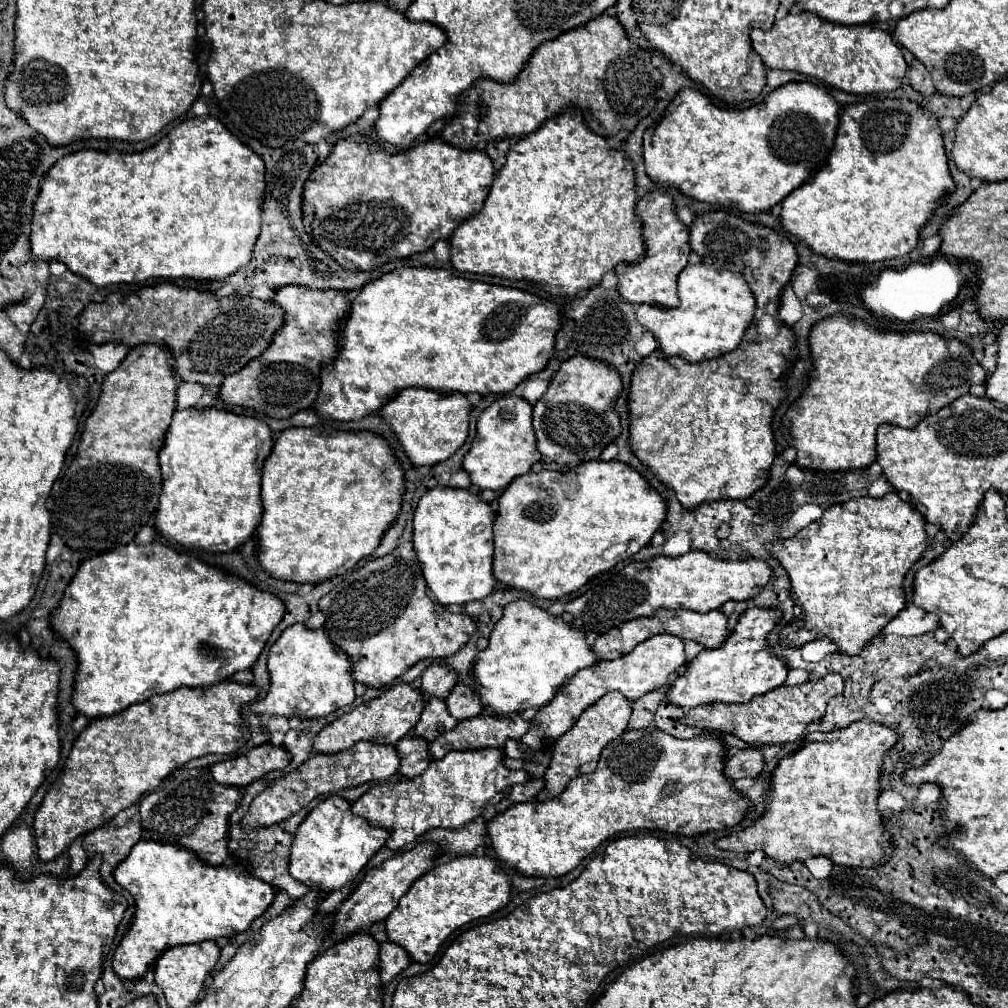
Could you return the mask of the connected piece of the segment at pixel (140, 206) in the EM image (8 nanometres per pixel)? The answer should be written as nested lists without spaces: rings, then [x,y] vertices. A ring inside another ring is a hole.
[[[188,118],[186,122],[174,126],[168,136],[164,136],[156,146],[138,154],[120,154],[120,152],[96,152],[96,150],[80,150],[76,154],[64,156],[46,172],[40,184],[38,200],[34,202],[32,212],[32,232],[30,232],[30,250],[34,260],[46,262],[62,262],[74,274],[90,280],[94,286],[110,286],[110,284],[138,284],[150,278],[158,280],[176,280],[176,278],[192,278],[192,280],[224,280],[244,268],[260,234],[260,214],[262,204],[260,198],[264,196],[264,162],[258,154],[254,154],[248,146],[236,140],[222,122],[214,118]]]

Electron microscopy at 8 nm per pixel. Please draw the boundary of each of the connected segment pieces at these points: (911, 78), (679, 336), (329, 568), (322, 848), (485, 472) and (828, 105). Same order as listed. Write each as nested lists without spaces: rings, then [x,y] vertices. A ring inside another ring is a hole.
[[[914,60],[912,66],[908,68],[908,74],[906,74],[910,86],[922,94],[922,96],[932,96],[934,94],[934,86],[932,86],[932,78],[930,78],[930,72],[924,68],[922,62]]]
[[[688,264],[678,276],[678,308],[654,308],[648,304],[638,306],[638,322],[654,334],[658,348],[664,356],[680,356],[686,362],[702,362],[718,358],[734,350],[746,328],[750,326],[756,310],[754,294],[750,292],[742,274],[730,270],[716,270],[704,264]]]
[[[314,426],[314,428],[286,428],[284,432],[280,432],[276,436],[274,448],[270,452],[270,456],[264,462],[264,470],[262,470],[262,506],[264,506],[264,514],[262,520],[256,528],[256,538],[258,538],[258,548],[256,548],[256,560],[258,566],[280,580],[288,580],[288,582],[298,582],[298,584],[320,584],[326,582],[332,576],[344,574],[346,570],[354,568],[358,564],[358,560],[366,558],[368,554],[372,554],[376,550],[376,546],[380,544],[380,538],[384,536],[384,532],[388,530],[388,526],[396,520],[398,512],[400,512],[400,502],[402,502],[402,492],[404,492],[406,480],[404,480],[404,472],[400,470],[400,464],[394,460],[388,442],[372,432],[336,432],[324,426]]]
[[[330,796],[322,800],[298,826],[294,842],[290,848],[288,872],[302,884],[318,888],[322,894],[350,884],[366,862],[386,844],[390,832],[384,828],[372,828],[368,820],[350,812],[350,804],[340,796]]]
[[[498,398],[478,416],[476,426],[476,438],[464,456],[462,470],[468,472],[472,486],[480,490],[504,490],[516,476],[526,474],[532,464],[542,458],[536,450],[536,436],[532,430],[532,404],[524,398]]]
[[[788,82],[772,90],[764,102],[742,110],[724,110],[694,88],[682,88],[668,104],[664,116],[644,132],[646,174],[666,186],[678,188],[686,198],[736,208],[740,212],[768,212],[818,170],[830,150],[838,128],[840,106],[830,92],[812,82]]]

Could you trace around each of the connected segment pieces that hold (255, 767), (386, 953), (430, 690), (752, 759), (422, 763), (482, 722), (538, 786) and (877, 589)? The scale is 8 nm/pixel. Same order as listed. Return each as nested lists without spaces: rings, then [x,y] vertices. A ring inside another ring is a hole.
[[[262,744],[246,754],[232,758],[232,760],[222,760],[216,762],[210,772],[214,780],[222,786],[236,786],[244,788],[252,784],[254,780],[266,776],[272,770],[282,770],[290,762],[290,756],[284,748],[276,748],[272,744]]]
[[[394,942],[380,944],[380,978],[382,984],[388,984],[410,964],[406,950]]]
[[[432,664],[426,668],[426,672],[420,678],[420,692],[428,698],[444,700],[456,682],[458,682],[458,678],[456,678],[456,672],[452,668]]]
[[[742,750],[726,758],[724,762],[724,776],[728,780],[738,780],[738,778],[754,778],[762,772],[764,768],[764,758],[758,750]]]
[[[406,736],[394,748],[396,748],[398,756],[400,756],[402,780],[412,780],[412,778],[420,776],[428,768],[428,764],[430,764],[428,744],[422,738]]]
[[[482,712],[476,718],[462,720],[454,730],[441,734],[432,741],[432,758],[442,758],[449,751],[484,750],[496,748],[502,750],[506,738],[520,738],[528,730],[528,722],[518,714],[496,716]],[[437,742],[437,744],[436,744]],[[446,748],[446,752],[444,752]]]
[[[528,780],[524,784],[516,784],[512,790],[510,790],[510,796],[508,800],[512,804],[520,804],[520,802],[530,802],[536,798],[536,794],[544,788],[544,780]]]
[[[888,492],[884,498],[864,496],[832,506],[820,520],[802,528],[794,538],[776,542],[770,554],[788,572],[792,598],[802,608],[802,618],[782,628],[780,646],[798,648],[818,638],[830,638],[838,646],[838,652],[858,654],[904,608],[902,578],[926,550],[926,540],[924,518],[896,492]]]

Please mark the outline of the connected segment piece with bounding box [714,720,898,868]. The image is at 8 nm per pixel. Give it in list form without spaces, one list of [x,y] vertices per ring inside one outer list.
[[[860,720],[846,728],[834,730],[830,734],[810,734],[806,744],[794,754],[784,756],[770,776],[770,790],[764,794],[766,810],[764,814],[742,832],[730,834],[714,842],[716,848],[732,850],[732,852],[754,852],[762,850],[770,860],[782,866],[790,866],[792,862],[804,862],[814,856],[824,856],[838,866],[848,868],[878,868],[882,866],[882,858],[886,854],[886,842],[882,838],[884,826],[882,814],[876,808],[876,800],[880,796],[880,764],[888,748],[892,748],[898,740],[896,730],[886,728],[872,720]]]

